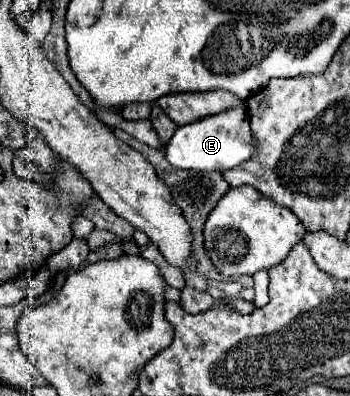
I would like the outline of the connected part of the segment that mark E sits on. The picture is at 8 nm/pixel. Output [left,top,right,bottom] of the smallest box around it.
[165,101,255,171]

